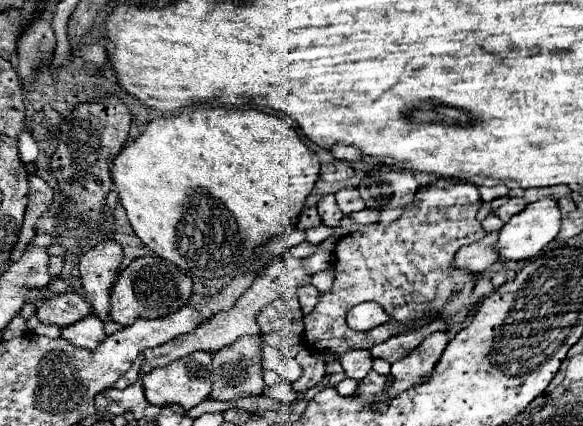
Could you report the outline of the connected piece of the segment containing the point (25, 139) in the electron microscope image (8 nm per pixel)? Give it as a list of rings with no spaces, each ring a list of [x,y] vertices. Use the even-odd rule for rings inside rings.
[[[23,130],[17,140],[19,140],[19,158],[23,162],[35,162],[39,156],[39,146],[37,146],[35,138],[27,130]]]

